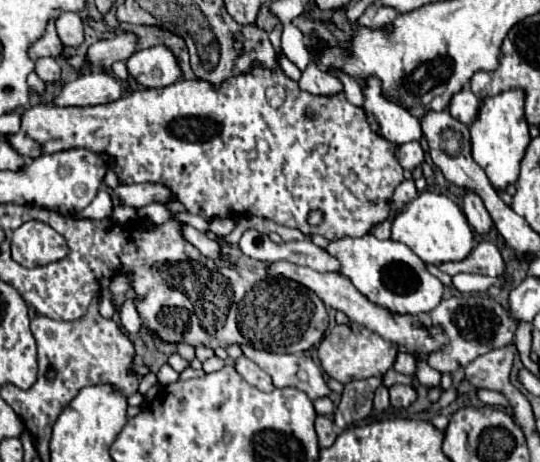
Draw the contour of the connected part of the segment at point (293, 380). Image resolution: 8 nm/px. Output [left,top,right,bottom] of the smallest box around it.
[240,345,330,399]

